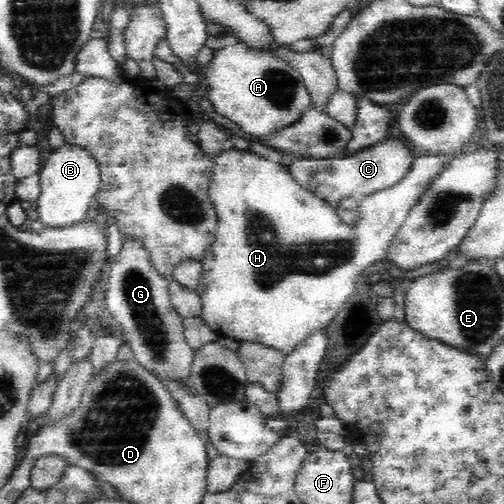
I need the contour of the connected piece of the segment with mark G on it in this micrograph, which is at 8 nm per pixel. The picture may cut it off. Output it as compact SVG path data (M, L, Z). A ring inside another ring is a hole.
M126 234L121 242L120 252L111 260L110 264L109 285L105 298L108 312L124 328L124 332L128 335L128 344L142 367L157 374L157 377L161 379L174 377L176 380L188 382L196 351L186 342L183 318L172 304L168 286L170 286L170 278L156 271L150 251L144 245L144 241L136 239L134 235Z

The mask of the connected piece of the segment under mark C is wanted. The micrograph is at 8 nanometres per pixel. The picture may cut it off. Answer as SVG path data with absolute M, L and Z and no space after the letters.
M390 139L378 144L358 149L345 156L320 159L304 158L290 163L287 171L292 178L330 206L339 207L344 198L358 198L384 190L398 184L411 170L410 149L399 139Z

